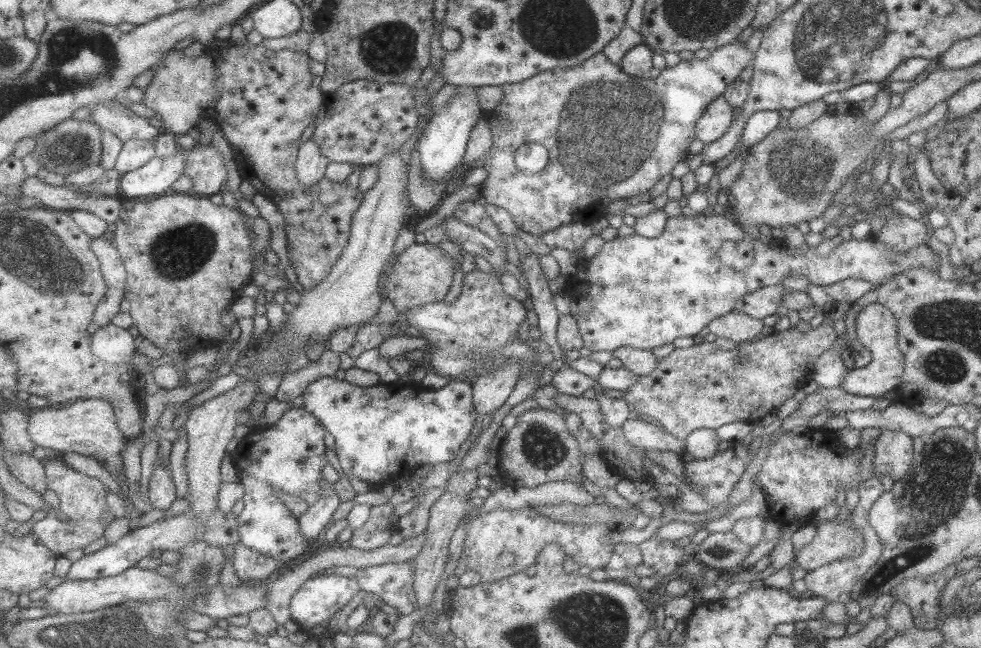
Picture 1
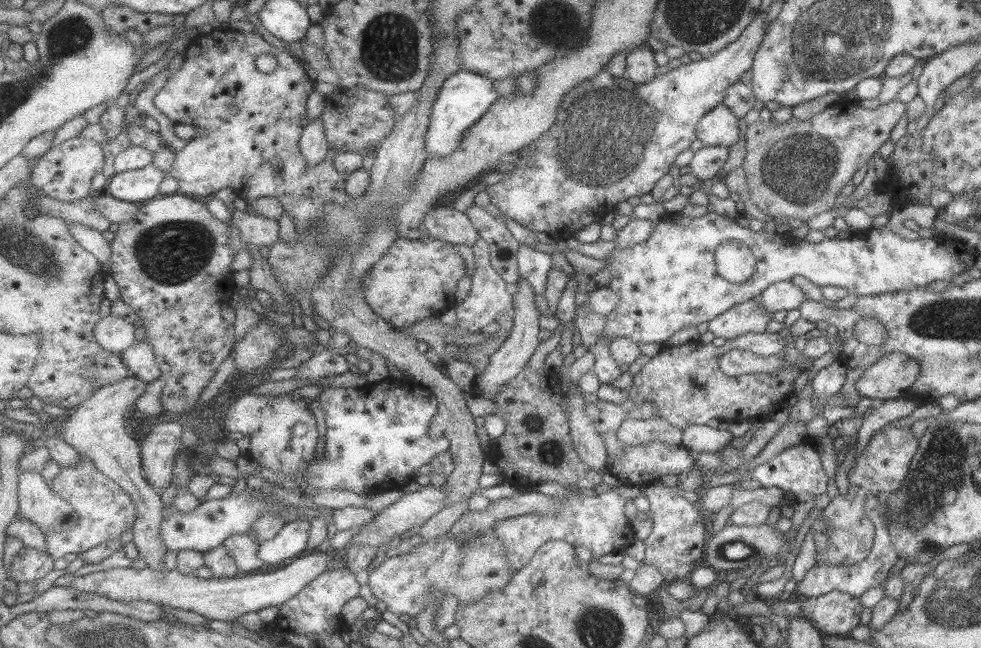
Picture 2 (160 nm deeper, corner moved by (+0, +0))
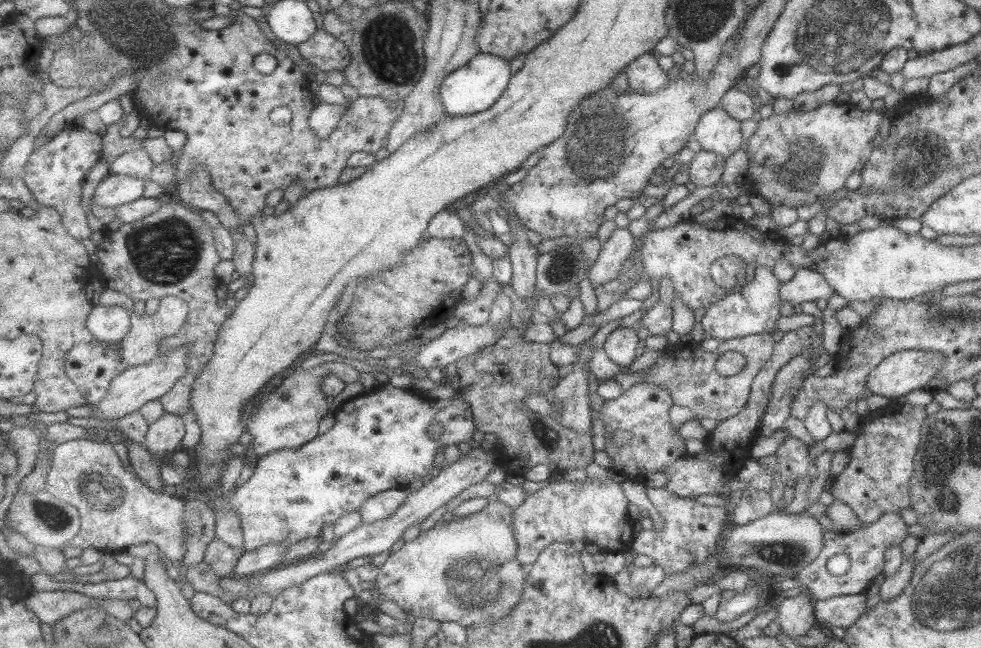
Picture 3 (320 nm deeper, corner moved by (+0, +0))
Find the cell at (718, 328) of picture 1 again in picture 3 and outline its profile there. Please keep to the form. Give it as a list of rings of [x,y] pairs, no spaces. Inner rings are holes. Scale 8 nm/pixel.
[[[755,265],[751,282],[729,290],[728,295],[713,301],[704,310],[700,323],[706,336],[726,341],[747,335],[770,334],[775,330],[775,321],[779,318],[780,283],[770,268]]]

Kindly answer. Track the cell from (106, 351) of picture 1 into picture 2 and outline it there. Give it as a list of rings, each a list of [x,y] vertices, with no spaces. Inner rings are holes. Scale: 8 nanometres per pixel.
[[[109,314],[97,324],[94,332],[105,350],[122,354],[127,347],[135,344],[135,326],[125,319],[119,315]]]

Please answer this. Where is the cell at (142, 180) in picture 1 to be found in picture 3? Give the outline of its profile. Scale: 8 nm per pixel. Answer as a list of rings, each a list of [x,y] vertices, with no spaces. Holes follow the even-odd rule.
[[[110,175],[103,180],[92,202],[105,207],[117,207],[133,202],[145,195],[147,181],[127,175]]]

